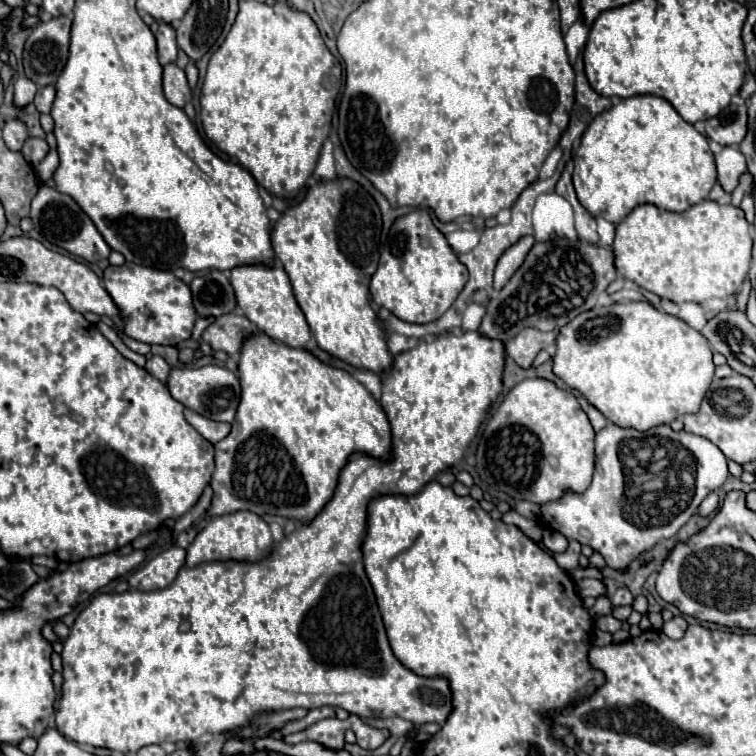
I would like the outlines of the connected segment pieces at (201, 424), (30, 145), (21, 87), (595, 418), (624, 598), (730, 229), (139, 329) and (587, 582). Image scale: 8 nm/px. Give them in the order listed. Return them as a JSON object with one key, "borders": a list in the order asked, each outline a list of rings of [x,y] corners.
{"borders":[[[[185,409],[185,419],[187,419],[189,425],[193,425],[211,443],[221,441],[231,431],[231,425],[229,423],[217,423],[217,421],[205,419],[203,415],[199,415],[199,413],[191,411],[191,409]]],[[[29,137],[23,145],[23,157],[31,163],[31,165],[37,165],[47,153],[49,153],[49,145],[45,139],[35,139],[35,137]]],[[[19,77],[15,81],[15,97],[13,97],[13,105],[17,109],[25,109],[29,103],[33,103],[33,97],[35,97],[35,83],[27,77]]],[[[589,407],[587,415],[589,415],[589,421],[591,421],[591,425],[593,425],[595,433],[599,433],[599,429],[603,429],[603,427],[607,425],[607,419],[605,419],[605,417],[595,409],[595,407]]],[[[627,587],[617,589],[617,591],[615,591],[615,595],[611,597],[611,603],[613,603],[615,607],[619,607],[619,605],[631,605],[631,601],[633,601],[633,595],[629,593],[629,589],[627,589]]],[[[709,199],[689,207],[683,213],[671,213],[649,203],[637,205],[617,225],[615,241],[611,245],[613,257],[615,257],[615,269],[621,277],[635,281],[639,287],[659,295],[661,299],[669,299],[673,303],[685,303],[685,301],[703,303],[713,297],[727,299],[729,295],[737,293],[743,279],[749,273],[751,247],[753,247],[753,241],[751,241],[749,225],[745,221],[743,211],[739,207],[719,205]]],[[[125,263],[121,267],[109,265],[103,271],[103,285],[115,301],[123,321],[123,329],[129,337],[147,345],[171,347],[177,347],[179,343],[191,339],[191,331],[197,319],[195,305],[191,301],[191,289],[171,271],[151,269],[135,263]]],[[[582,579],[578,581],[578,585],[576,582],[576,588],[581,597],[599,597],[599,595],[607,594],[603,582],[597,579]]]]}

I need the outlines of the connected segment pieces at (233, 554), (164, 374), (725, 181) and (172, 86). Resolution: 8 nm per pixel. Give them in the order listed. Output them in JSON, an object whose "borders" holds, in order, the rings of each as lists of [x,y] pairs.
{"borders":[[[[235,511],[229,515],[213,517],[187,547],[187,567],[195,567],[205,561],[259,561],[273,547],[269,525],[251,511]]],[[[153,355],[149,361],[147,361],[147,365],[145,365],[145,369],[153,375],[153,377],[157,377],[159,381],[167,381],[167,377],[169,377],[169,373],[171,373],[171,367],[161,359],[161,357],[157,357],[157,355]]],[[[723,147],[719,155],[715,155],[717,163],[717,181],[723,187],[725,193],[733,193],[733,189],[739,185],[741,175],[747,171],[745,157],[739,149]]],[[[175,63],[163,67],[163,93],[165,99],[175,107],[183,107],[191,99],[191,89],[187,85],[185,71],[179,69]]]]}

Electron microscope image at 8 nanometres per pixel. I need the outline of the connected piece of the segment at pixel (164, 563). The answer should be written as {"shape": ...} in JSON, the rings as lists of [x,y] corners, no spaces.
{"shape":[[[169,547],[155,555],[147,565],[137,569],[127,581],[131,589],[139,591],[155,591],[155,589],[165,589],[169,587],[179,569],[185,563],[185,549],[181,547]]]}

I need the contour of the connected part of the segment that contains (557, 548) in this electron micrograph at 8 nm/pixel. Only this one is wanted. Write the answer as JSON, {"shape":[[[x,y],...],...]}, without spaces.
{"shape":[[[547,529],[543,533],[543,545],[551,551],[551,553],[563,553],[567,549],[567,539],[559,533],[559,531],[551,531]]]}

